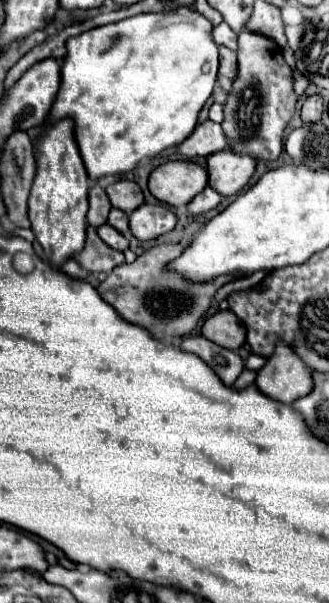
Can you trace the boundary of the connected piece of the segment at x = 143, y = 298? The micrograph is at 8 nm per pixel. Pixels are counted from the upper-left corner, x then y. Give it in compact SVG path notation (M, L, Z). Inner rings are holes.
M164 244L164 246L154 246L146 250L142 256L138 256L132 264L120 264L116 266L104 282L98 286L98 294L102 296L104 302L108 302L120 318L124 318L130 324L142 326L148 330L154 338L160 340L170 340L188 334L196 322L208 312L210 300L214 292L230 282L228 276L218 278L212 284L190 284L178 278L172 272L166 272L166 264L180 256L184 246L174 246L174 244ZM164 268L164 272L162 272Z

